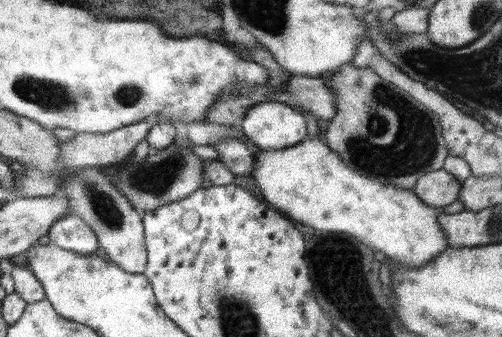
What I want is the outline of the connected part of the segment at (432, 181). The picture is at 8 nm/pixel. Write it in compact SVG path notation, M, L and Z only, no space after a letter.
M441 168L421 175L412 192L425 205L440 210L459 199L460 189L461 183L457 183L455 176Z

